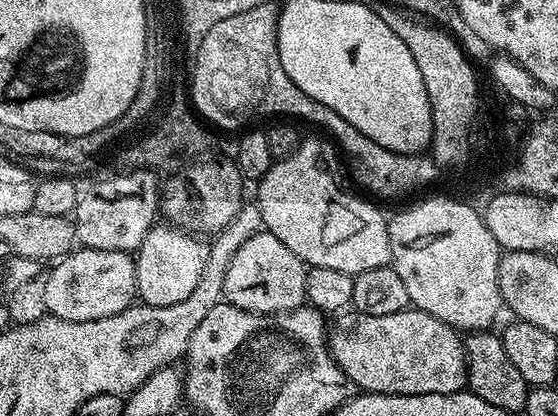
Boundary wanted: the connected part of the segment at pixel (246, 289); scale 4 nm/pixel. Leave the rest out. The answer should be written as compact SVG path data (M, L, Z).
M263 231L252 235L252 239L248 239L248 243L244 243L240 247L240 251L236 251L232 263L228 263L228 275L224 275L222 296L229 304L240 307L244 311L291 313L294 309L303 308L306 299L304 279L307 268L306 262L296 255L292 255L292 251L288 251L288 247L284 247L284 243L280 243L280 239L276 239L276 235Z

